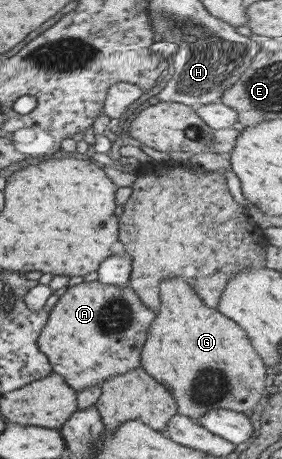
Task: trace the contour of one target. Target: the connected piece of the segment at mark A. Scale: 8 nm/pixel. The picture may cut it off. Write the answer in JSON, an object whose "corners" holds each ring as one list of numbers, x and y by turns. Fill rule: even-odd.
{"corners":[[98,280,67,286,59,293,56,304,48,312,46,324,42,326,36,345,42,352,54,373,59,374,64,382,76,393,90,386,99,386,102,380,124,374,140,366,142,344,146,340,148,324,154,321,156,314,140,303,136,294,126,286,108,286]]}

